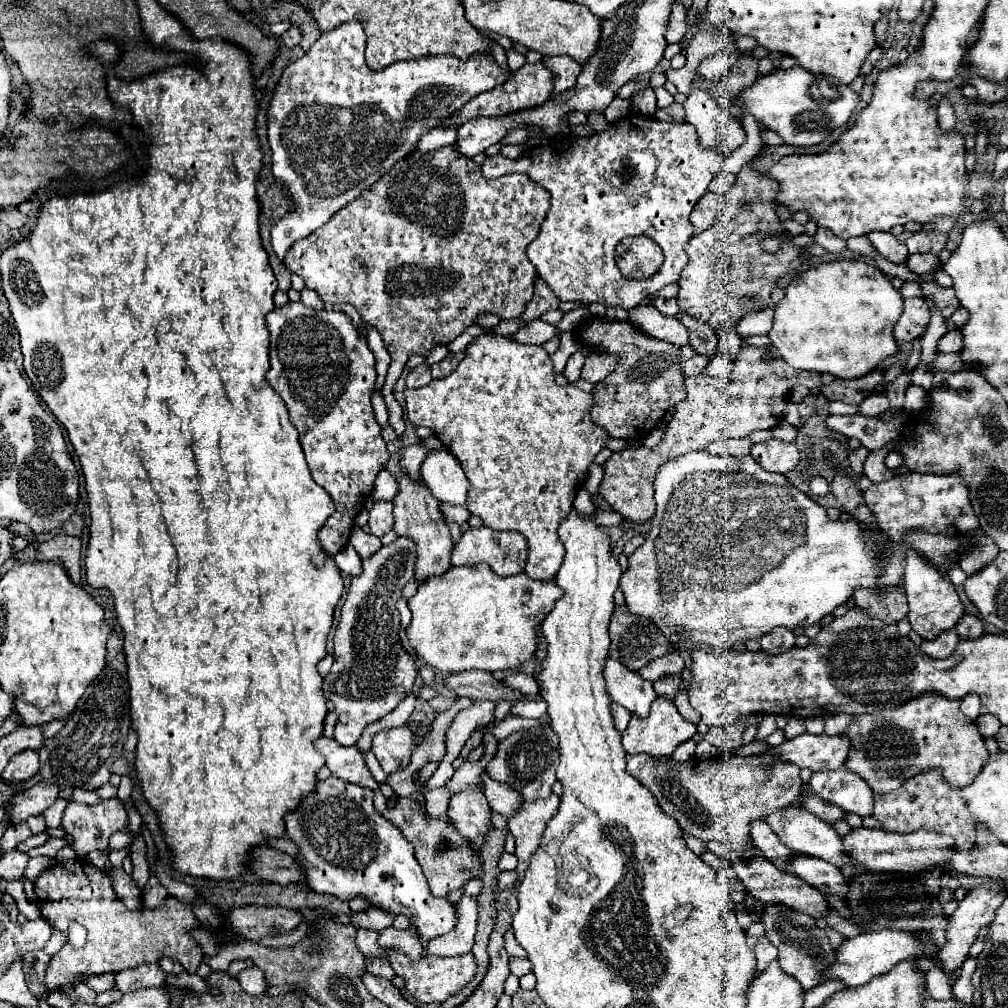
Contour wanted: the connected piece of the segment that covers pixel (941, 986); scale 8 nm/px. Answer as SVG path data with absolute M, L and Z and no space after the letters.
M938 966L928 970L926 988L928 988L928 992L930 992L930 996L934 1000L952 1000L952 990L948 988L946 976L944 976L944 972Z

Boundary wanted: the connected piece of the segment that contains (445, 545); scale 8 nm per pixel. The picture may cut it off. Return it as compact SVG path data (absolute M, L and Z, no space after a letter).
M406 474L398 480L400 492L392 500L394 504L394 532L398 536L406 536L416 544L416 562L414 562L414 578L418 584L428 580L430 576L442 576L452 564L452 548L454 542L450 538L450 530L444 522L444 516L440 512L440 502L430 494L424 482L414 482Z

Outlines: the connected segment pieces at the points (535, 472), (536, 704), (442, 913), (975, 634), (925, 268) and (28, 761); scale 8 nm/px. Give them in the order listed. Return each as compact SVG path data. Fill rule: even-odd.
M480 334L468 348L466 348L468 356L458 364L458 368L442 378L442 380L432 380L428 386L424 388L406 388L404 396L406 396L406 414L410 412L410 422L414 426L428 426L438 438L440 442L458 458L468 482L470 482L470 490L468 490L468 504L466 508L470 510L470 514L482 518L484 526L494 528L494 530L518 530L528 538L528 548L530 548L530 556L528 556L528 564L526 564L526 574L534 580L552 580L556 576L556 572L560 570L562 558L564 558L564 546L558 540L558 522L572 510L572 498L576 494L576 490L584 484L586 474L588 474L588 466L594 462L596 454L606 448L606 442L610 438L610 434L606 434L606 430L596 428L596 424L590 420L590 410L594 406L594 396L588 392L582 392L580 388L576 388L574 384L566 384L566 386L558 386L554 382L554 368L552 368L552 360L546 354L546 350L542 346L524 346L514 342L512 338L504 338L504 336L496 336L496 334Z
M536 698L536 700L526 700L526 706L522 706L520 702L512 704L510 708L510 714L512 716L522 716L522 718L542 718L546 714L546 702L542 698Z
M336 776L318 782L316 792L294 812L286 814L286 836L300 848L296 862L306 870L308 884L314 892L330 894L340 900L362 896L374 908L394 916L408 916L416 934L426 940L454 930L456 904L430 894L420 864L414 860L414 848L378 814L370 788L344 782Z
M966 614L962 618L962 624L956 626L956 632L958 632L960 640L976 640L976 638L980 638L984 634L984 626L976 616Z
M926 252L926 254L910 254L906 260L908 270L912 270L914 274L926 274L932 272L936 268L942 268L942 260L938 254L934 252Z
M26 750L16 754L2 772L2 780L10 784L20 784L30 780L38 772L38 754L34 750Z

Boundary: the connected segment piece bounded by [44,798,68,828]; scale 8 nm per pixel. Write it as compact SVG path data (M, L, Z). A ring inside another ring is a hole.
M58 798L56 804L50 810L44 810L44 818L46 818L46 826L48 828L58 828L60 826L60 822L62 822L60 818L62 818L62 812L64 812L66 806L68 806L68 800Z

